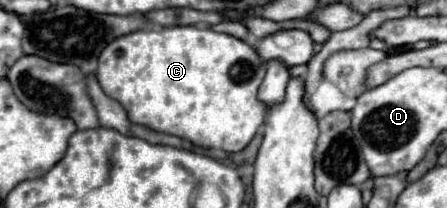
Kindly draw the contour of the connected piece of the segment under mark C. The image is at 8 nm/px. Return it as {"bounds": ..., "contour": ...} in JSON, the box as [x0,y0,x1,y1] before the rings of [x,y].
{"bounds":[97,26,265,152],"contour":[[[197,26],[137,30],[125,38],[117,38],[101,52],[97,70],[99,86],[125,108],[133,124],[179,136],[201,148],[219,148],[225,152],[241,152],[263,124],[265,102],[257,98],[263,76],[265,64],[249,44],[235,36]]]}

